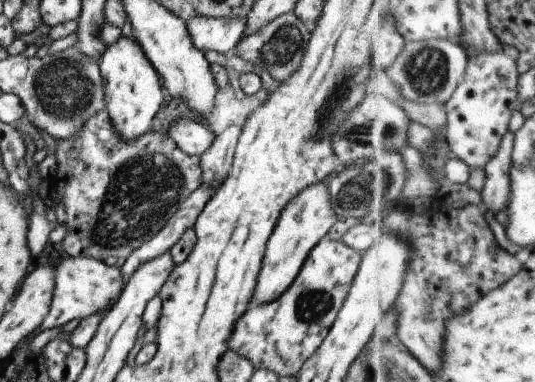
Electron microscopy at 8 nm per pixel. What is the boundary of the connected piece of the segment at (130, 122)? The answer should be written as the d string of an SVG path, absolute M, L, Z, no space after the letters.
M123 36L107 46L99 60L99 70L103 81L105 112L118 139L133 142L141 138L152 128L154 116L164 101L157 71L133 38Z

